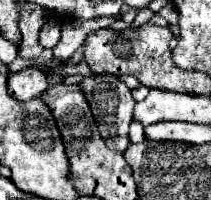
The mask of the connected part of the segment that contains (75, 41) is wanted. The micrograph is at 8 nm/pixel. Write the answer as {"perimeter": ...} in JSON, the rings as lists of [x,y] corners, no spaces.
{"perimeter":[[[101,17],[97,21],[85,21],[85,19],[75,19],[73,23],[63,25],[61,29],[61,39],[57,43],[57,47],[53,49],[53,57],[59,61],[67,61],[87,39],[89,33],[109,27],[111,23],[115,23],[117,17]]]}

